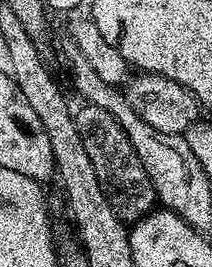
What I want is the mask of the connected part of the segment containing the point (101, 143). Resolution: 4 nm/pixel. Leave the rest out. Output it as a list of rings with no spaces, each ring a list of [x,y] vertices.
[[[91,104],[81,107],[74,114],[76,127],[78,136],[82,136],[82,148],[86,148],[86,156],[90,156],[90,164],[94,166],[94,173],[98,176],[98,184],[121,222],[135,224],[151,214],[157,205],[154,188],[116,115]]]

